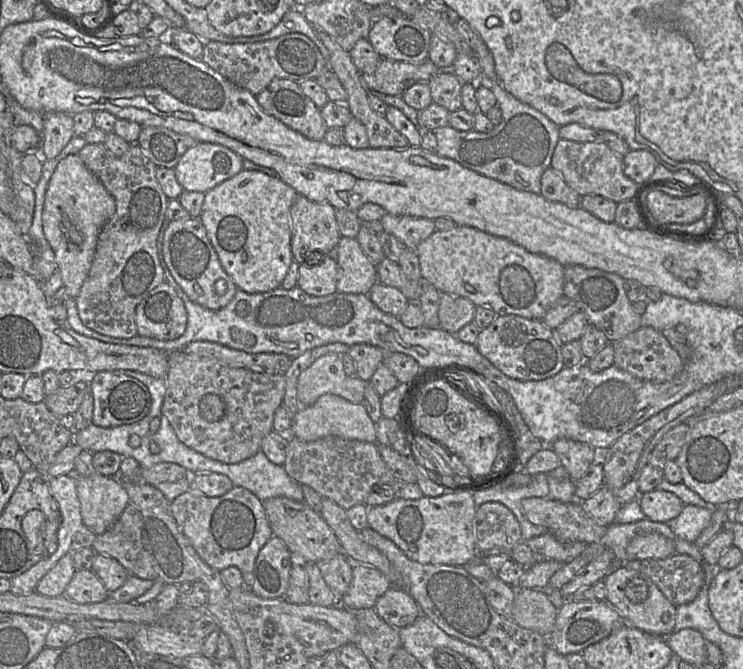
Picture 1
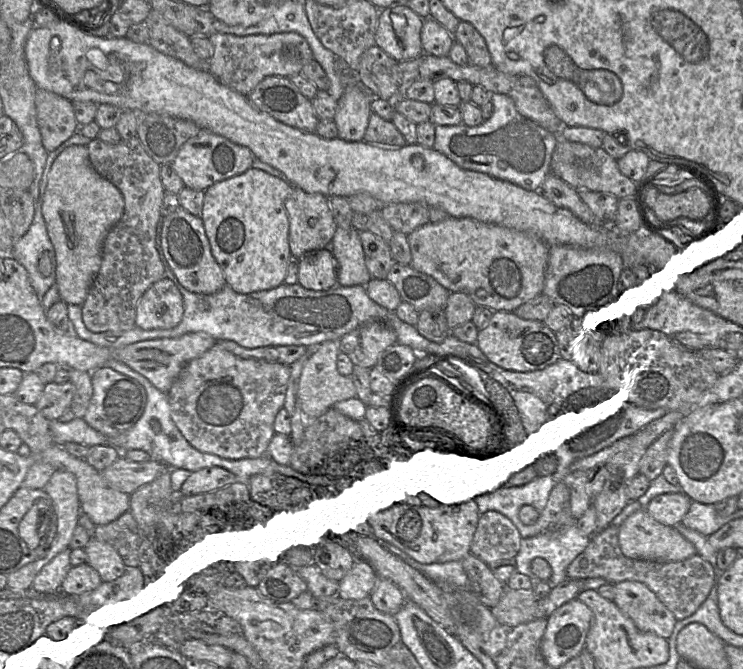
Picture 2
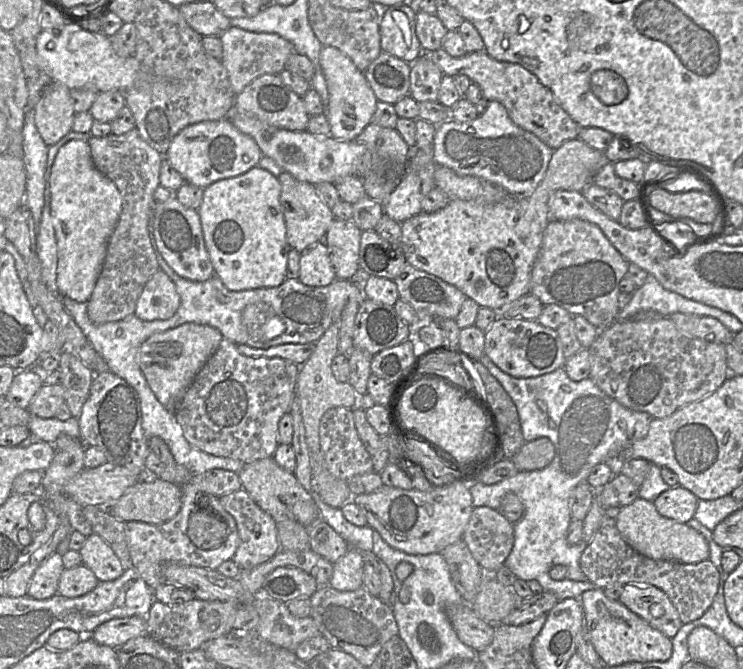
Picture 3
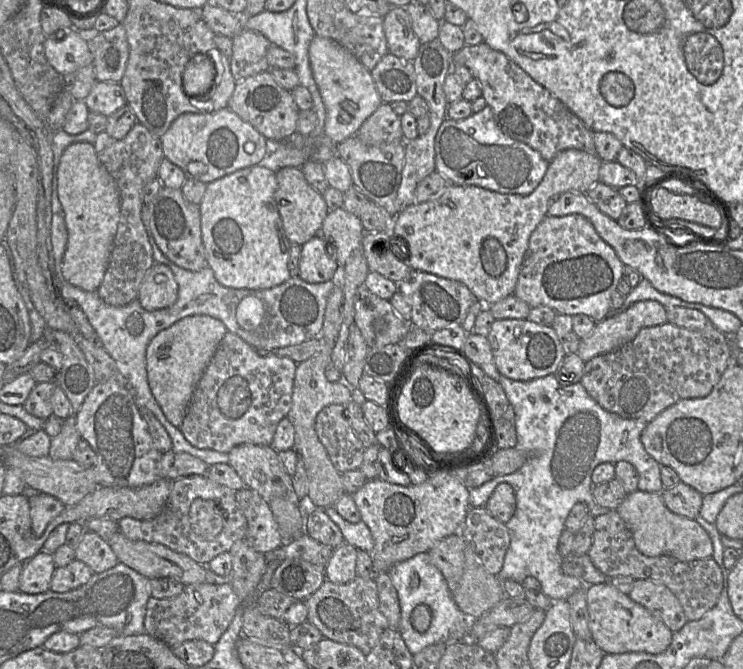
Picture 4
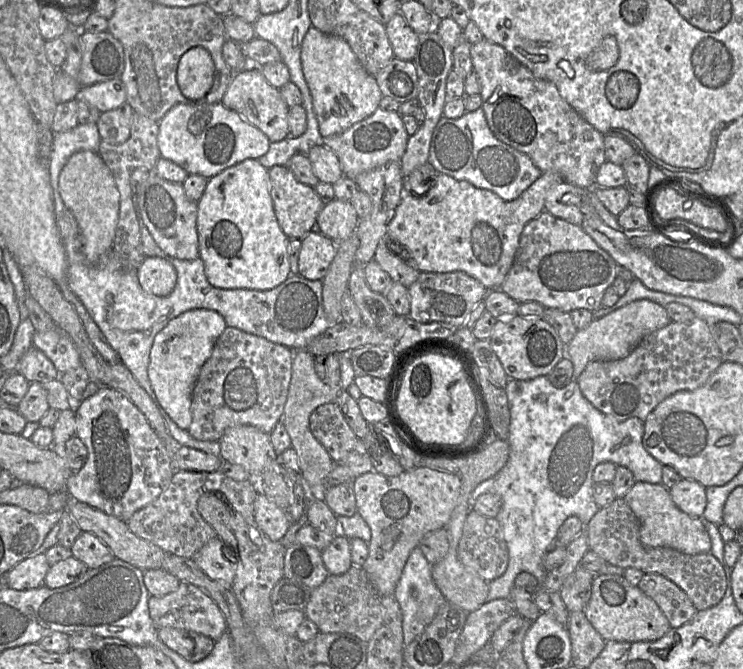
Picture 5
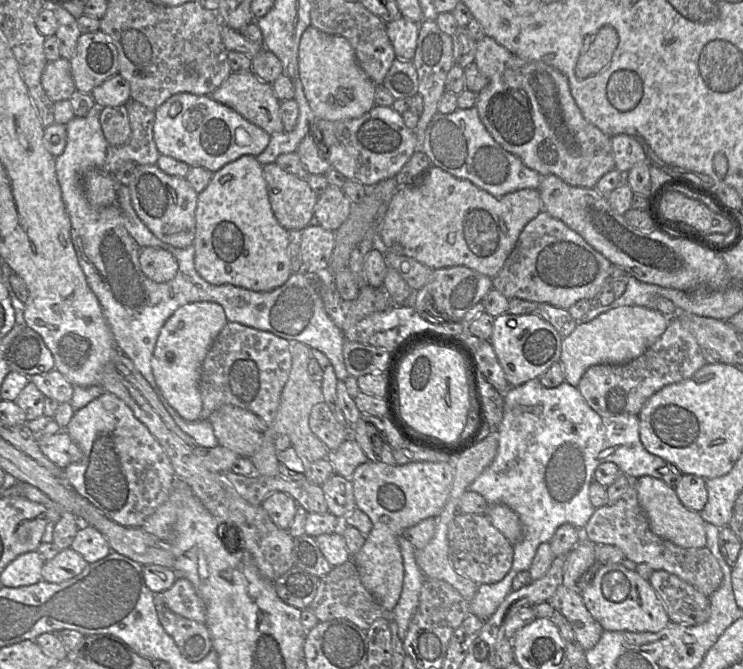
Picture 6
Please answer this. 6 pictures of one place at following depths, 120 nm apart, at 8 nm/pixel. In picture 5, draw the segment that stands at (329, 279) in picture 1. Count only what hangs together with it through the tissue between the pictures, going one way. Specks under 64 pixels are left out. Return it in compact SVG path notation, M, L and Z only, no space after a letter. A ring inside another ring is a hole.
M310 231L302 238L299 274L308 280L322 280L336 255L336 244L328 237Z

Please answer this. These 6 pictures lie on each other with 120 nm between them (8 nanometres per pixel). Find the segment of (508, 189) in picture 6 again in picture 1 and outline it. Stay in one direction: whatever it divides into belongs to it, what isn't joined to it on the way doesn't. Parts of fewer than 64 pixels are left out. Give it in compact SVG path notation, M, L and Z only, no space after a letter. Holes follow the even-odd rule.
M499 81L479 82L490 87L502 112L502 120L488 133L460 131L450 125L433 130L437 154L451 158L484 176L506 183L517 190L541 194L541 176L551 166L554 149L560 140L559 126L537 109L506 91Z

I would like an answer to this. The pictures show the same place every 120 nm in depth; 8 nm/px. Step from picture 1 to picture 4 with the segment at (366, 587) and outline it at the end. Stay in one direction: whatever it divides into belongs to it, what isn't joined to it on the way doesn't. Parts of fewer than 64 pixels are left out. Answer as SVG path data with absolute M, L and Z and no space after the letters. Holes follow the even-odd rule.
M344 542L333 549L325 567L326 580L335 584L346 584L356 576L357 548Z

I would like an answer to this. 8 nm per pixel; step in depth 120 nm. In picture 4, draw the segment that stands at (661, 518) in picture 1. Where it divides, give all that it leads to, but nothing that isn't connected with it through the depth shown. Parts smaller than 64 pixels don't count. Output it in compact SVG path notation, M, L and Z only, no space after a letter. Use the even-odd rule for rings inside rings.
M679 482L661 492L666 507L673 513L695 519L700 512L703 495L689 485Z

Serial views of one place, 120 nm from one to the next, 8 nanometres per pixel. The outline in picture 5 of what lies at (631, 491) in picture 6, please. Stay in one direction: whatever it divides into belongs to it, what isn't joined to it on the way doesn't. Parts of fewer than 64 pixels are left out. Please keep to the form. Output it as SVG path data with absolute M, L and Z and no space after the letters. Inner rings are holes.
M623 497L602 507L584 529L589 550L606 563L623 569L636 568L644 574L660 574L683 590L697 611L717 605L726 591L726 578L718 560L710 553L688 555L669 547L650 547L640 540L637 517Z

